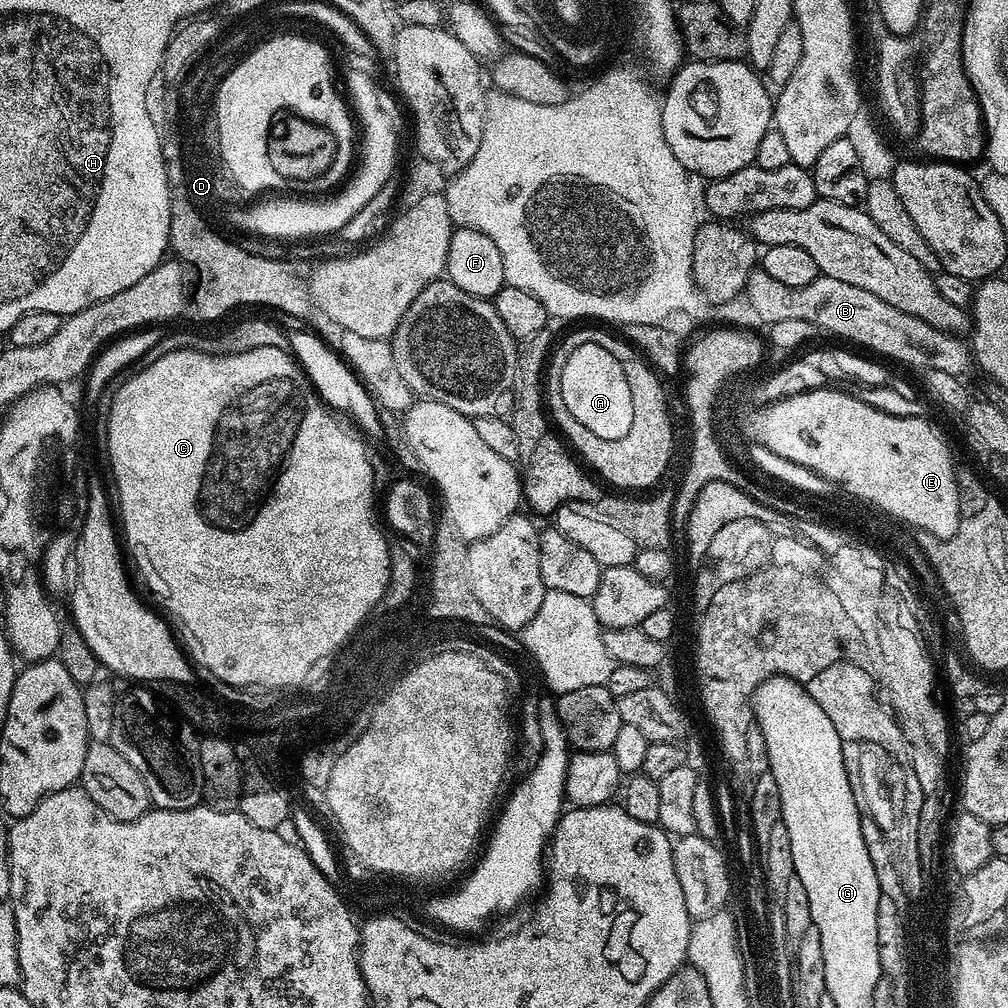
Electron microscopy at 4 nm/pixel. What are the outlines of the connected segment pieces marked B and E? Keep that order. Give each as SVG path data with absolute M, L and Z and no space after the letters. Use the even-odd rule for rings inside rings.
M757 270L752 272L748 279L747 296L749 306L765 320L764 324L768 326L781 321L806 320L812 322L821 333L829 332L832 336L853 340L854 343L861 344L862 347L869 348L870 351L877 352L888 360L897 360L900 364L909 364L910 367L921 368L921 370L942 370L945 374L963 377L964 371L968 367L971 369L974 364L969 345L965 341L963 344L959 335L943 332L940 328L922 322L922 318L914 318L902 310L894 310L890 302L882 302L882 298L870 294L870 290L862 290L862 286L850 286L850 282L838 282L838 278L820 275L817 280L810 282L810 286L785 286L783 282L770 278L770 274Z
M829 386L814 388L811 392L795 392L793 396L773 400L761 407L750 427L751 439L765 444L774 454L817 472L825 480L836 476L836 480L848 484L851 492L860 492L860 496L866 498L870 494L870 466L872 480L878 480L880 468L880 488L870 499L884 508L892 508L892 512L896 512L896 516L904 516L904 520L924 524L923 528L938 538L950 538L950 534L958 530L962 517L958 510L957 465L952 464L952 452L947 442L920 416L891 416L862 402L854 394L848 393L847 396L844 392L835 392L834 388Z

